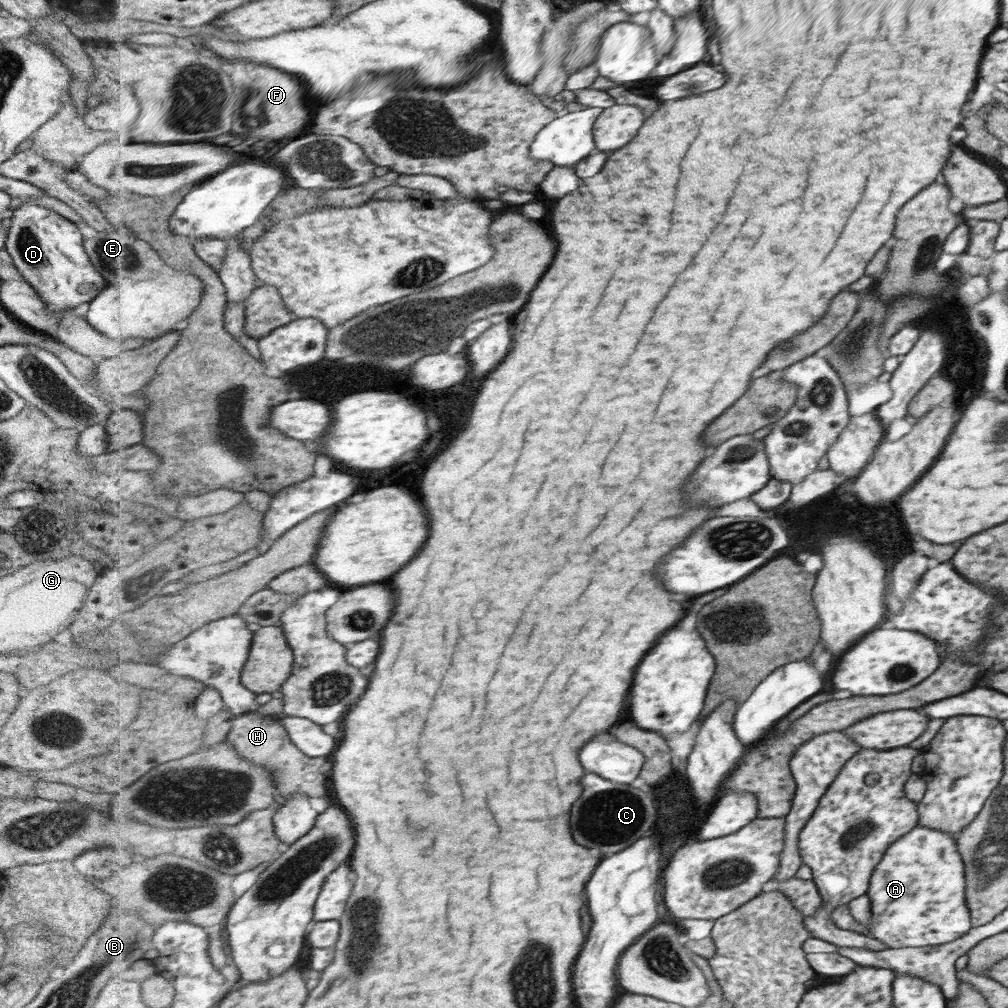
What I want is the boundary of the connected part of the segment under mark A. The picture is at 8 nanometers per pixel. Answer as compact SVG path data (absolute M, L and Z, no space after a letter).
M915 824L911 832L903 835L886 848L870 876L865 892L869 898L870 920L867 926L873 939L881 941L887 949L923 947L951 943L968 934L971 921L965 899L965 864L958 852L956 836L931 830Z

